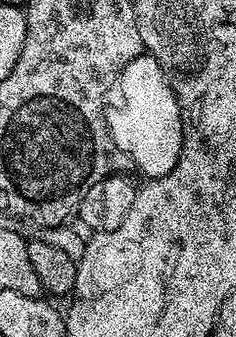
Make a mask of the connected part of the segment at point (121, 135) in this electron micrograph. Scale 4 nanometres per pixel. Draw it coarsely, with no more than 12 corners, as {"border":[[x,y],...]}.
{"border":[[143,51],[106,94],[118,150],[163,177],[182,150],[182,113]]}

